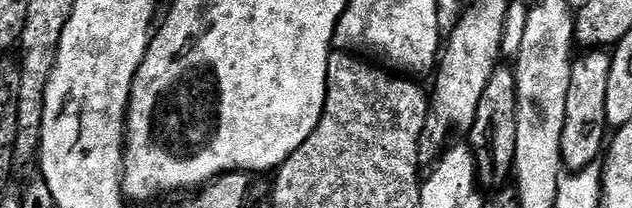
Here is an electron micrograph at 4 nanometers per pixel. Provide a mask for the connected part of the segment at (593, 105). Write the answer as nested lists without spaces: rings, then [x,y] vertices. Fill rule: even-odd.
[[[592,48],[584,55],[577,57],[570,68],[570,93],[566,95],[566,128],[562,128],[562,156],[564,166],[569,171],[586,170],[593,165],[592,162],[601,157],[602,151],[606,146],[606,134],[604,130],[609,129],[606,120],[606,84],[610,80],[610,68],[612,59],[603,49]]]

